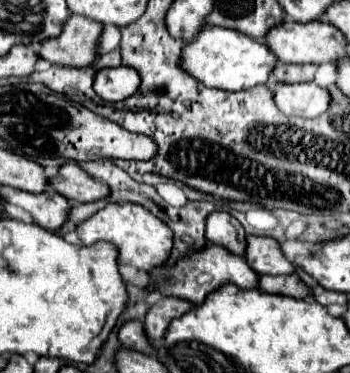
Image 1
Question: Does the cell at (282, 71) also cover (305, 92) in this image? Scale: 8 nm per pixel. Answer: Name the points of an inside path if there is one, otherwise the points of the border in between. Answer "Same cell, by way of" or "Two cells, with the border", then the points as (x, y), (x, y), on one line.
Two cells, with the border (272, 81), (280, 82), (283, 84), (307, 83), (313, 81)

